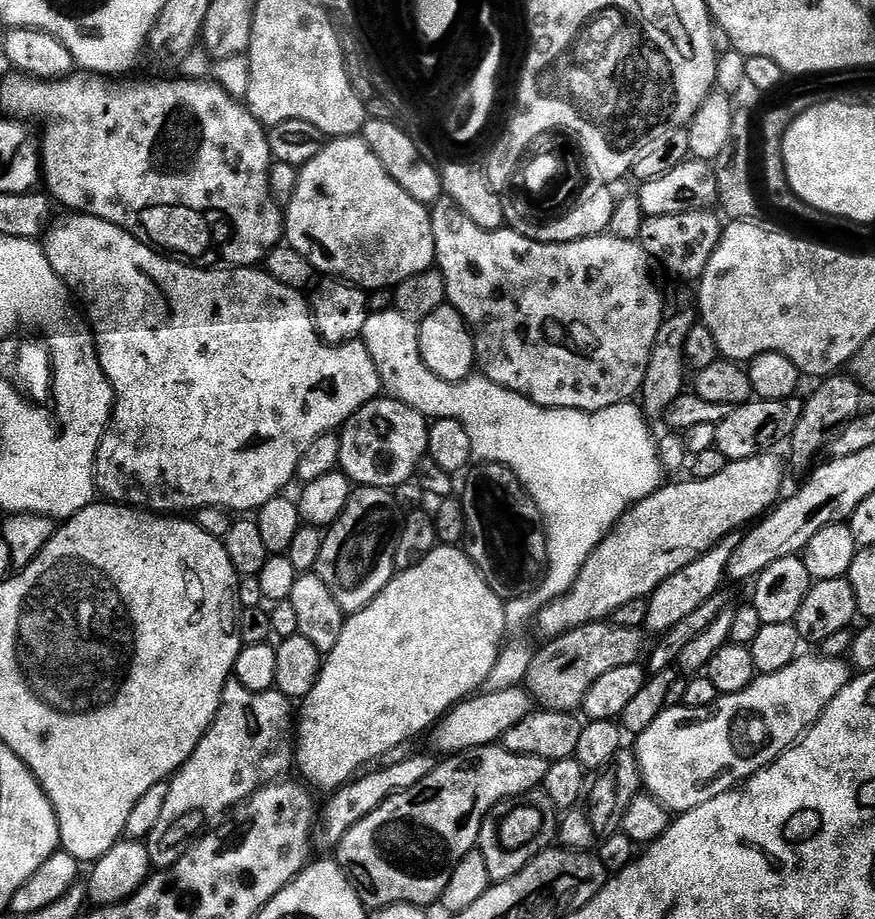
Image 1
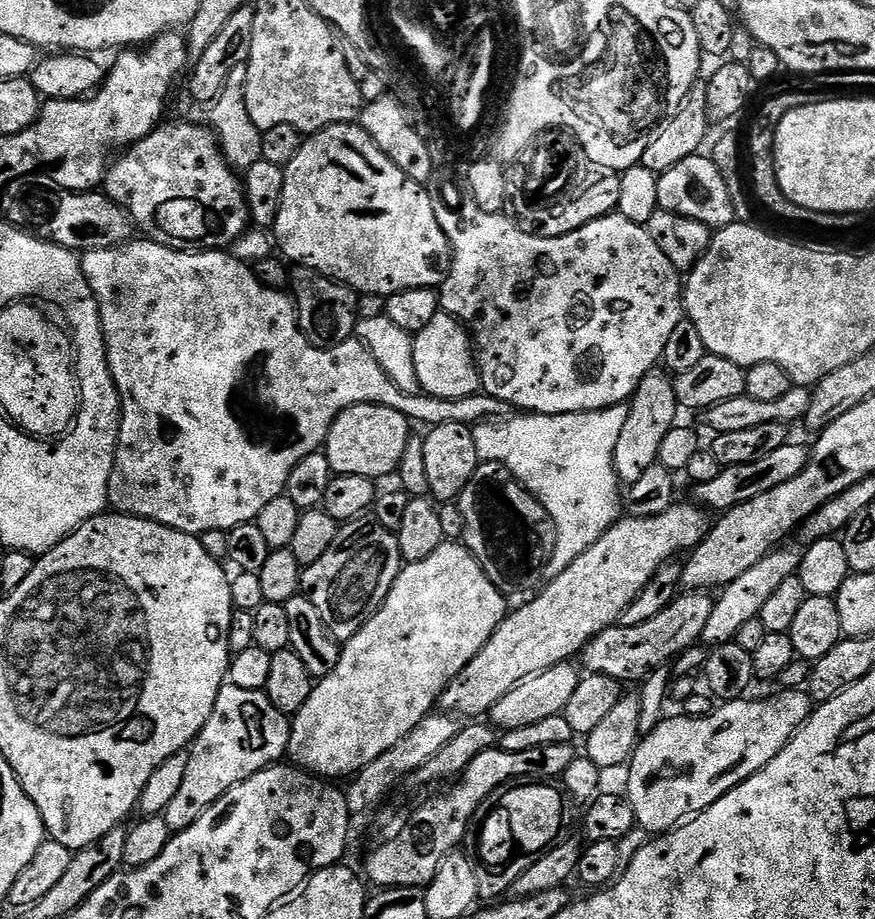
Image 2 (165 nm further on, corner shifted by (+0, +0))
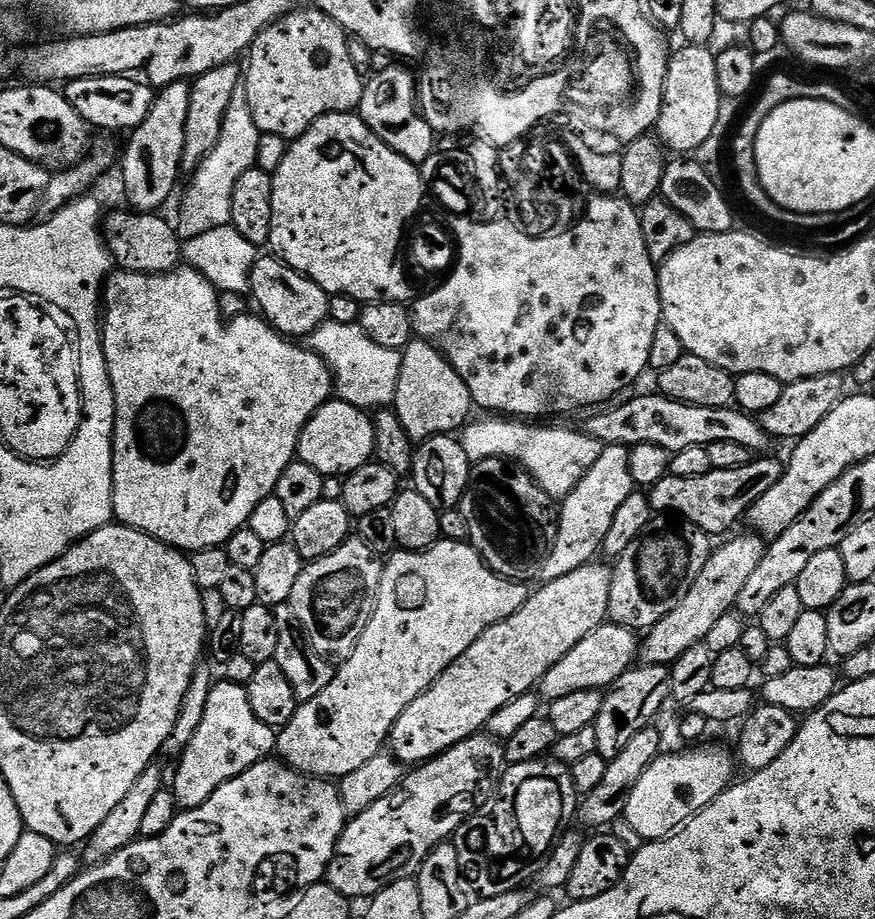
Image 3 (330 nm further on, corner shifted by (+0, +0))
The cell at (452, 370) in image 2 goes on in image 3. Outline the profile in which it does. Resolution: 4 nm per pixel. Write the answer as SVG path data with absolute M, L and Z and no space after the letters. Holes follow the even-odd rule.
M414 338L400 352L402 370L398 374L398 390L394 411L406 426L413 442L423 442L435 436L456 434L469 423L474 412L472 395L466 382L454 370L444 353L429 340Z

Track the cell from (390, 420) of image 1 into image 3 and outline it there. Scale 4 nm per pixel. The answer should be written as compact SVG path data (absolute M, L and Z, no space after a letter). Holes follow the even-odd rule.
M333 398L318 409L306 422L300 435L298 458L306 466L314 466L326 478L346 478L354 470L366 466L376 455L376 425L365 409L350 406Z

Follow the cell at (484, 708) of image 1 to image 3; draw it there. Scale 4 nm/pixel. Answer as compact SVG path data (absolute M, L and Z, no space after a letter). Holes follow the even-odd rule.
M605 622L598 630L594 630L566 658L561 660L544 675L538 685L538 692L545 701L566 698L566 694L574 694L574 690L607 690L614 681L633 667L638 660L638 636L631 628L623 628L620 624Z

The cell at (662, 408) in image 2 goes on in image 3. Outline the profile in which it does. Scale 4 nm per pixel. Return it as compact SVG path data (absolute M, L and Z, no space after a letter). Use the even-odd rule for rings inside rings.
M627 444L601 447L598 462L594 462L594 466L586 470L582 482L578 482L578 486L574 486L574 490L563 497L558 508L556 541L552 543L552 549L544 563L542 576L545 581L574 574L574 570L593 563L601 555L604 539L606 534L610 534L610 526L614 522L614 514L618 514L622 502L626 502L626 498L630 498L634 490L629 449Z

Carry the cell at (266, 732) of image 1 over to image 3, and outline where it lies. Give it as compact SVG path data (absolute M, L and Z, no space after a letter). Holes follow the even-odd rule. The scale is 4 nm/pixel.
M213 683L206 714L190 738L190 746L179 756L176 777L171 777L170 791L181 809L202 806L226 782L238 778L259 760L269 759L276 752L277 729L266 726L250 710L248 689L242 684Z

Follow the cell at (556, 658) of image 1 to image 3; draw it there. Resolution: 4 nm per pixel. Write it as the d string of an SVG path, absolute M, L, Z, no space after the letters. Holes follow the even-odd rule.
M733 535L728 538L733 540L726 541L721 548L719 545L706 562L702 574L698 574L698 582L690 586L686 598L682 598L682 602L674 606L674 610L670 610L666 618L662 618L662 622L643 633L638 644L638 660L641 665L672 665L678 658L682 658L684 651L690 650L690 646L704 643L706 634L710 634L710 629L716 625L718 618L722 618L722 614L735 609L739 592L746 586L750 574L754 574L758 562L762 562L764 557L765 537L751 535Z

